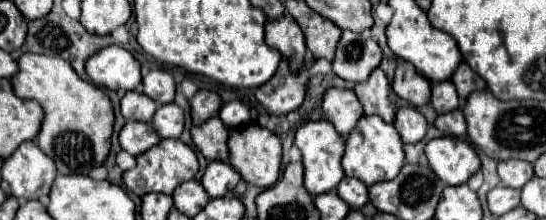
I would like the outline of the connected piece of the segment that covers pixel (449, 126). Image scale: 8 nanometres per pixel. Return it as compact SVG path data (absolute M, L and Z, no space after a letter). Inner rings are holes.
M455 109L455 111L445 113L445 115L437 115L433 127L439 129L439 131L443 131L445 135L451 135L451 137L461 137L467 131L465 117L463 117L461 109Z

